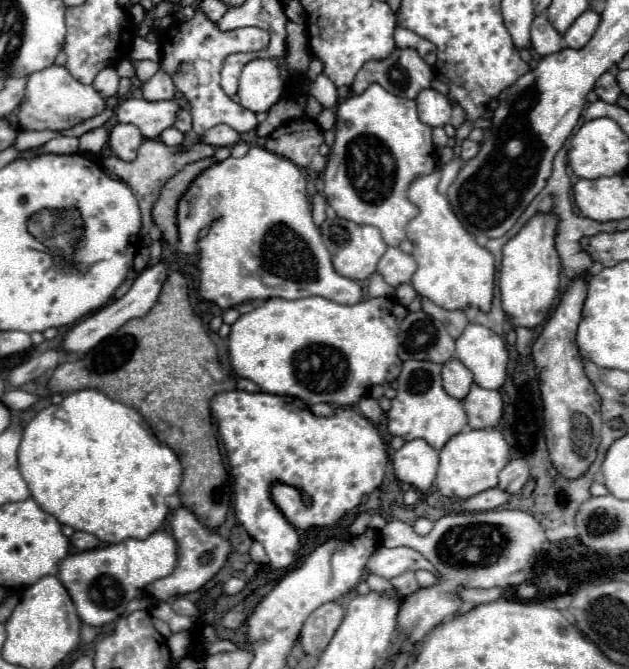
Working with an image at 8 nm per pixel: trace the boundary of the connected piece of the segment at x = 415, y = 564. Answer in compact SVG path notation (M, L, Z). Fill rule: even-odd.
M379 548L377 554L373 554L367 562L367 570L383 576L383 578L395 578L407 570L419 570L425 568L429 572L435 572L431 562L421 556L417 550L413 548Z

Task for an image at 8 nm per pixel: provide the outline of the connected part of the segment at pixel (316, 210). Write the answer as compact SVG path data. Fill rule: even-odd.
M315 194L313 196L313 220L317 222L317 226L325 222L325 206L327 206L327 202L325 202L323 194Z

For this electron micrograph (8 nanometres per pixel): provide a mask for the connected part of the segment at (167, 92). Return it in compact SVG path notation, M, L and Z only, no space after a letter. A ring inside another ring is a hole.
M159 68L159 72L141 86L143 90L143 98L145 100L169 100L169 98L175 98L175 86L173 86L173 80L171 76Z

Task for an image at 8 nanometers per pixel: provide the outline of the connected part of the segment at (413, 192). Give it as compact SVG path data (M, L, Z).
M437 168L433 174L413 180L409 188L409 200L421 210L407 226L407 238L413 242L413 258L417 262L411 286L419 296L429 298L445 310L467 310L475 306L481 312L489 312L495 286L493 254L479 246L461 222L457 222L449 200L437 192L439 178L441 172Z

